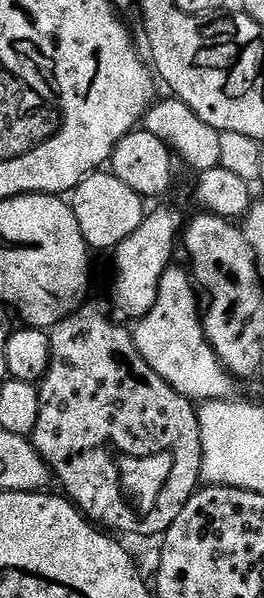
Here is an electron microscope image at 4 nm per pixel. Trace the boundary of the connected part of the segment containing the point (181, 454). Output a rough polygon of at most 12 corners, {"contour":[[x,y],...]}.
{"contour":[[91,304],[49,331],[29,440],[88,521],[143,539],[123,461],[177,455],[200,488],[199,414]]}

